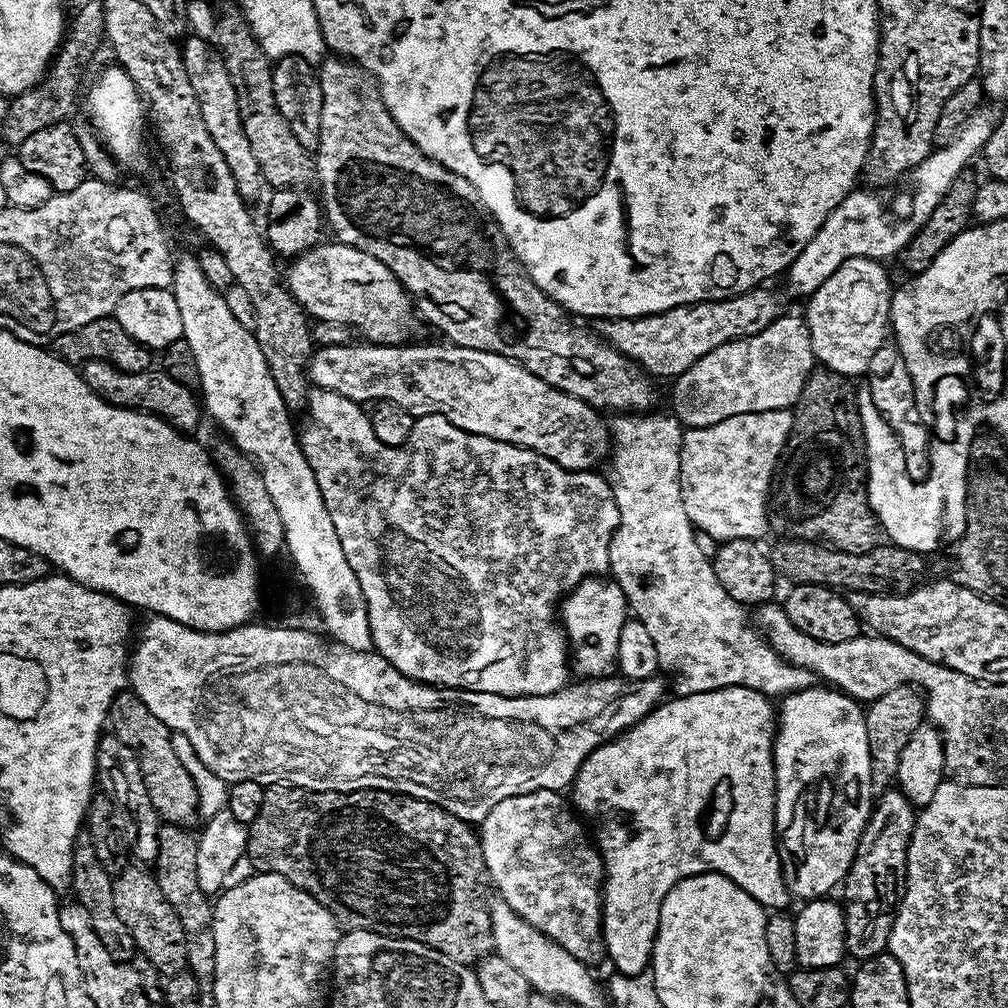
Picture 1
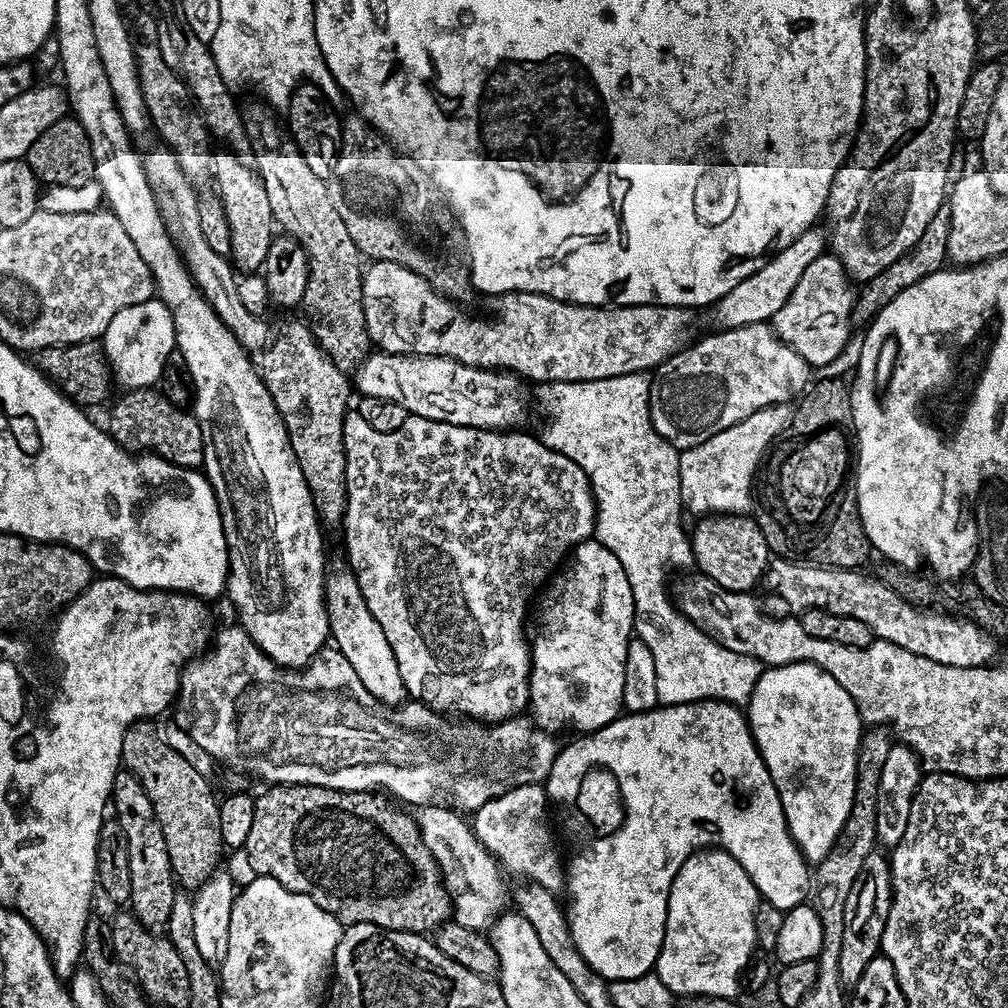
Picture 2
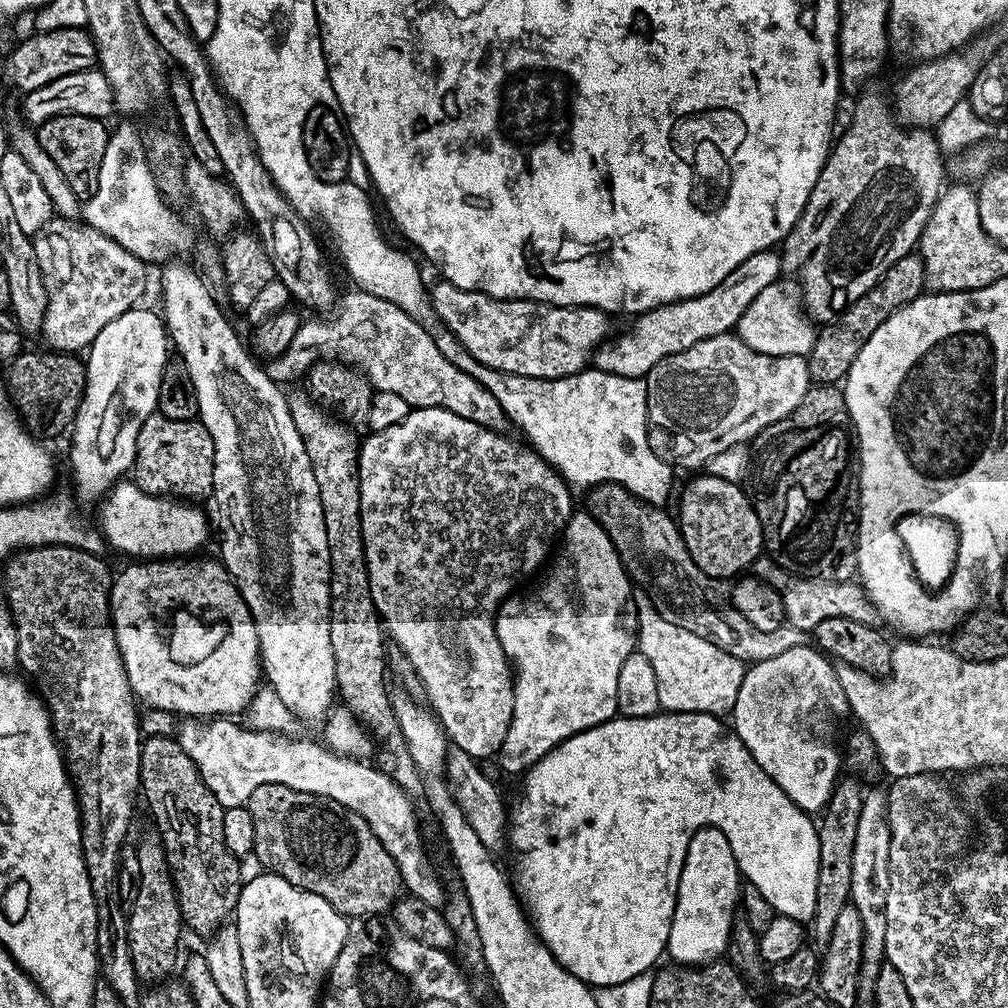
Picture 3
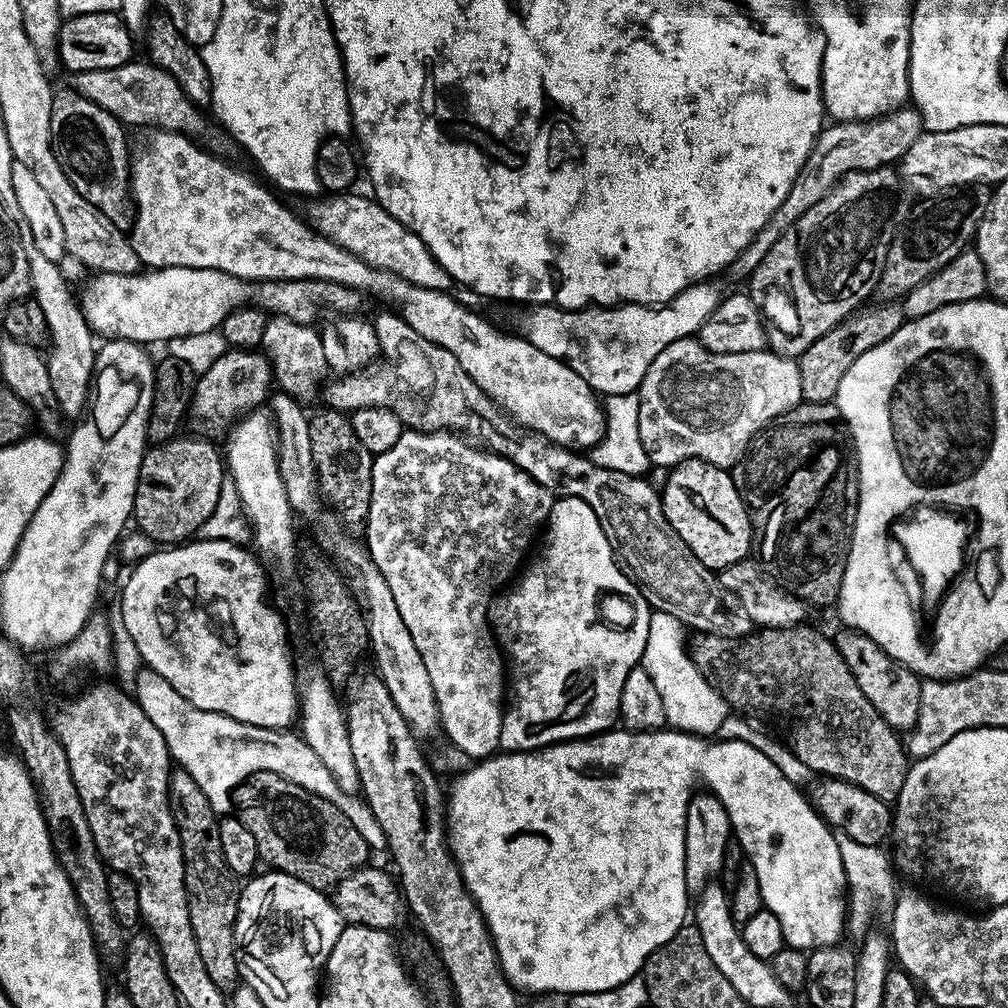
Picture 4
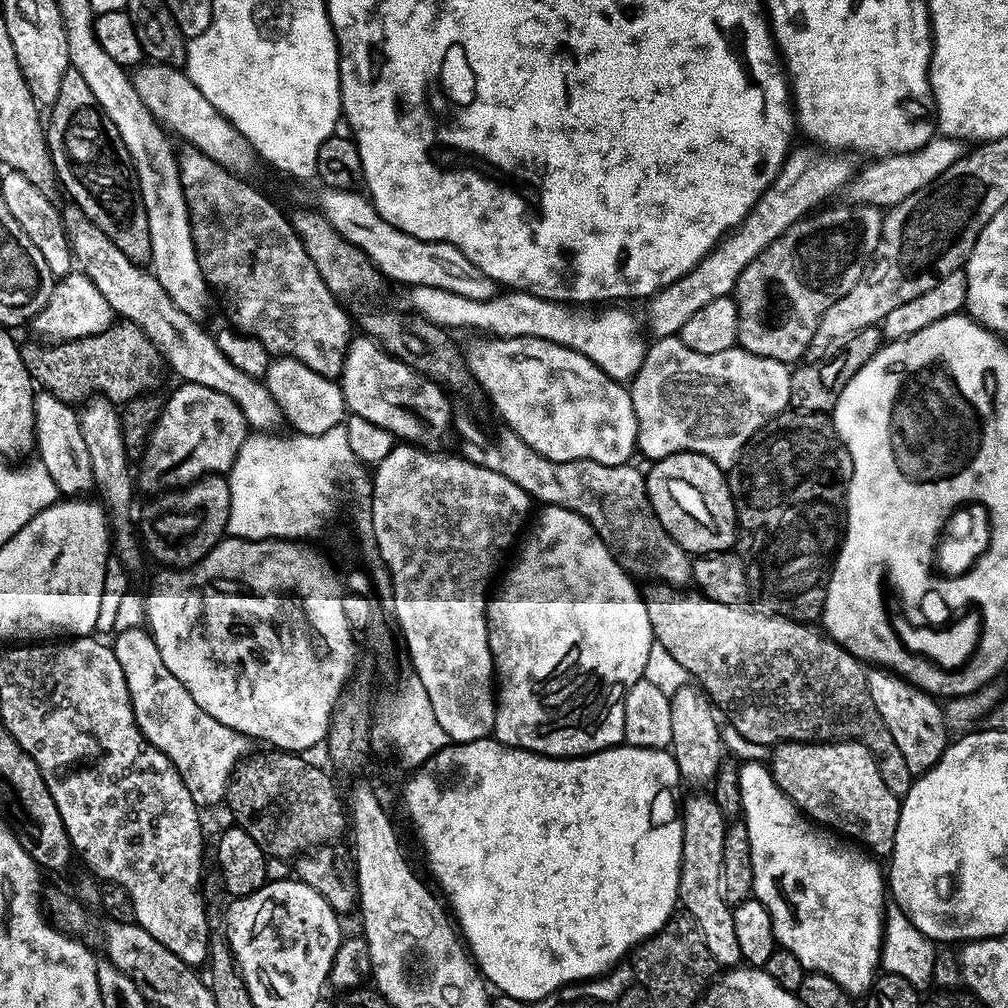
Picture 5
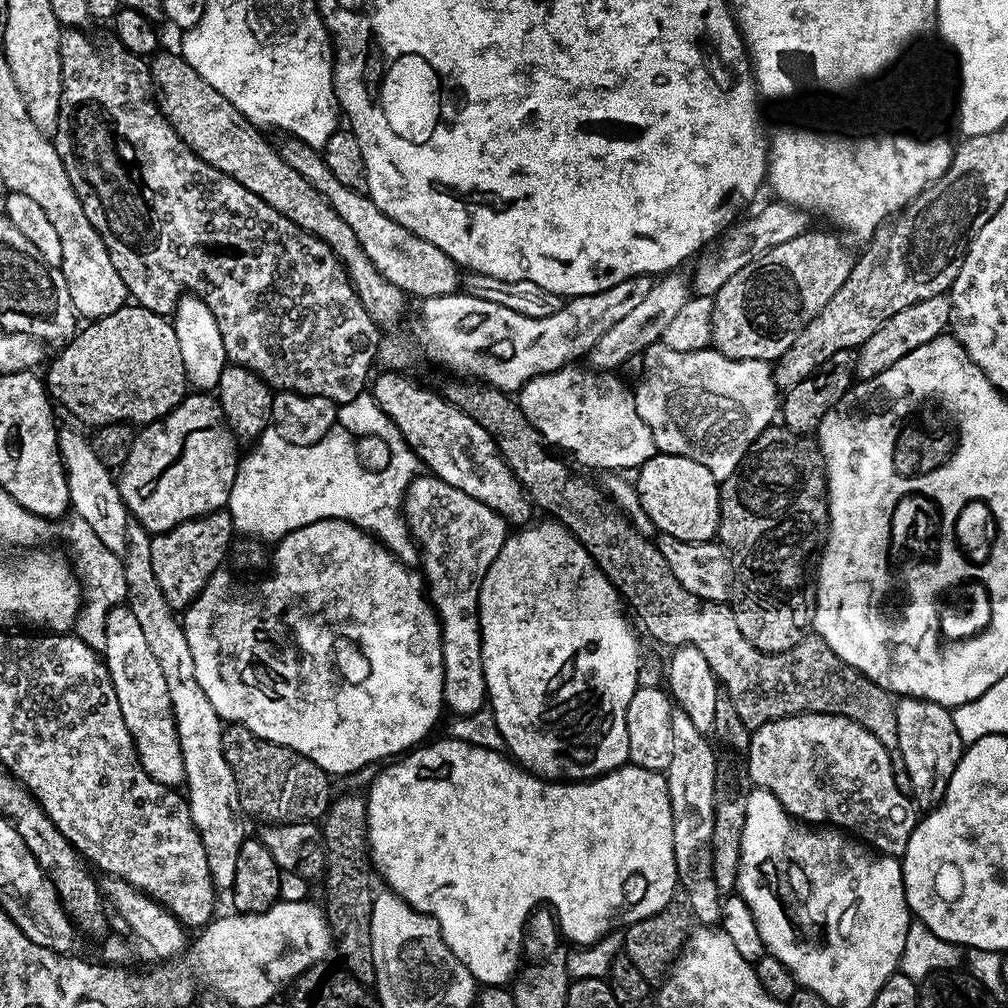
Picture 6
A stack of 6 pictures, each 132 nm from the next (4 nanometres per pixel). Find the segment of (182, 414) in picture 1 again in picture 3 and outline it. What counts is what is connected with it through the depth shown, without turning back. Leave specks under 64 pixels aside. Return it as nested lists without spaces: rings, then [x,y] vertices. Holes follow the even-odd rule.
[[[159,414],[148,416],[136,439],[136,457],[130,480],[151,496],[183,498],[188,502],[200,502],[203,496],[211,497],[214,486],[214,438],[210,438],[210,430],[206,430],[199,419],[175,420]]]

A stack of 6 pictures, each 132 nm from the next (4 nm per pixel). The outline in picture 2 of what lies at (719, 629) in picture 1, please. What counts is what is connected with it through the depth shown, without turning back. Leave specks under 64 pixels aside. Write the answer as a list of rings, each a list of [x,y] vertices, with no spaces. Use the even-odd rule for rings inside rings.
[[[631,372],[630,374],[622,374],[614,378],[598,378],[597,380],[579,380],[578,382],[553,380],[541,383],[537,387],[540,388],[537,392],[535,389],[534,400],[535,403],[537,400],[544,407],[544,412],[548,415],[548,421],[544,424],[542,439],[547,448],[552,448],[555,452],[561,452],[563,456],[570,458],[570,462],[582,466],[582,470],[586,473],[588,480],[592,484],[592,495],[596,497],[596,530],[594,536],[595,539],[600,541],[602,546],[606,546],[606,550],[610,550],[610,554],[614,554],[614,558],[618,558],[618,562],[622,562],[622,570],[626,570],[626,579],[630,582],[630,590],[634,594],[634,618],[632,619],[634,632],[638,639],[646,642],[646,646],[650,646],[650,654],[654,654],[654,670],[658,674],[658,698],[660,699],[660,704],[696,704],[700,700],[725,700],[727,704],[744,706],[747,705],[748,699],[754,694],[754,686],[758,682],[762,671],[760,661],[748,655],[747,651],[727,648],[715,635],[703,632],[694,621],[687,620],[680,612],[680,609],[676,607],[669,592],[670,575],[668,576],[668,571],[671,568],[684,568],[680,570],[691,569],[694,564],[694,557],[692,555],[692,541],[689,533],[686,531],[686,528],[684,532],[683,526],[680,525],[680,512],[682,513],[679,494],[680,452],[673,444],[666,442],[666,438],[662,438],[658,434],[658,430],[654,430],[652,419],[650,418],[650,406],[648,405],[651,385],[651,379],[642,372]]]

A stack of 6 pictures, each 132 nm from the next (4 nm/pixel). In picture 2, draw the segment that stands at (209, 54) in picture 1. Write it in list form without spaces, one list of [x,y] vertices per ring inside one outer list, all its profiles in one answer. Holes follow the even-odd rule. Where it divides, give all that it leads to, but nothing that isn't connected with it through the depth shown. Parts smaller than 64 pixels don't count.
[[[231,150],[213,151],[210,156],[210,176],[216,179],[214,191],[220,198],[226,222],[230,226],[231,263],[240,274],[256,274],[270,254],[274,235],[274,217],[270,210],[270,198],[266,198],[266,186],[251,163],[243,164],[241,157]]]

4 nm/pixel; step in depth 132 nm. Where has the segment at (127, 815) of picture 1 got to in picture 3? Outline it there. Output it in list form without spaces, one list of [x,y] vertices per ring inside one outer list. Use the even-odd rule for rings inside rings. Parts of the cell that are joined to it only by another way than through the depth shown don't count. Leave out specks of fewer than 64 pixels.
[[[149,830],[140,841],[135,841],[134,847],[138,854],[140,881],[127,909],[130,958],[134,960],[134,970],[141,982],[163,982],[175,973],[172,972],[175,968],[177,971],[178,957],[181,955],[182,921],[176,884],[172,880],[168,859],[164,857],[164,844],[155,831]]]

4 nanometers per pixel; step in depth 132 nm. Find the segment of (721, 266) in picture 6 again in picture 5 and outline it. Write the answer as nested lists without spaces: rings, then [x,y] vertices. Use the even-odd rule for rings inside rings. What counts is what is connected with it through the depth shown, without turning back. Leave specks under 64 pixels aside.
[[[934,138],[929,144],[914,152],[873,159],[844,185],[842,196],[845,196],[848,204],[869,204],[872,208],[887,210],[910,198],[910,194],[930,186],[930,182],[934,182],[943,172],[950,170],[950,166],[954,166],[954,162],[958,162],[965,151],[965,145],[959,140]]]

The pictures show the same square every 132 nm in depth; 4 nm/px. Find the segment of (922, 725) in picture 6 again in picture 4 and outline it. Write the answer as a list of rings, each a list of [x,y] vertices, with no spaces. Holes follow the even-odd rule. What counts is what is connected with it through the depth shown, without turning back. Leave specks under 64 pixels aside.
[[[841,627],[840,633],[834,636],[838,654],[850,666],[850,674],[854,674],[854,682],[870,698],[874,710],[882,714],[888,725],[897,730],[911,730],[918,722],[918,706],[920,705],[921,677],[911,672],[904,664],[899,664],[886,650],[882,650],[866,634],[857,628]],[[904,728],[904,729],[903,729]]]

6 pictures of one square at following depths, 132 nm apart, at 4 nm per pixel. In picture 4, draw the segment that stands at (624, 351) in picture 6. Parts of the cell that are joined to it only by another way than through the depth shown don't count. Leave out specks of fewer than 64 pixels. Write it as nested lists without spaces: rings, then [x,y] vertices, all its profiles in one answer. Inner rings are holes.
[[[901,106],[895,112],[887,112],[885,116],[878,116],[875,120],[845,120],[832,122],[821,131],[820,137],[814,142],[798,178],[794,178],[794,186],[790,194],[786,194],[786,202],[778,206],[778,210],[758,230],[758,234],[743,248],[730,272],[736,276],[751,277],[755,268],[766,258],[770,246],[778,242],[778,238],[787,228],[792,228],[814,202],[818,202],[834,187],[848,172],[861,172],[874,168],[886,168],[895,165],[910,150],[920,133],[924,131],[924,124],[920,120],[920,113],[912,106]]]

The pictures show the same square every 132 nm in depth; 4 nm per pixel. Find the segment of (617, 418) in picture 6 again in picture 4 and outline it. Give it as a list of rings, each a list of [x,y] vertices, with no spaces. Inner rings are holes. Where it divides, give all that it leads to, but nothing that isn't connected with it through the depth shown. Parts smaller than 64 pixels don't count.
[[[156,130],[151,133],[153,136],[149,138],[148,145],[141,150],[140,153],[135,153],[134,159],[130,164],[130,195],[134,201],[134,223],[130,229],[130,239],[134,250],[138,254],[141,265],[147,266],[149,269],[155,270],[157,268],[173,268],[174,266],[182,266],[183,268],[209,268],[210,270],[218,270],[225,272],[231,276],[237,276],[243,280],[326,280],[334,282],[335,284],[342,284],[347,288],[355,288],[362,294],[370,292],[376,296],[390,298],[397,304],[398,314],[404,321],[414,330],[418,330],[418,334],[427,341],[436,343],[444,350],[448,350],[450,354],[454,354],[458,358],[458,362],[462,364],[466,374],[470,374],[474,382],[481,387],[493,402],[503,409],[511,419],[515,420],[519,427],[535,434],[537,437],[551,440],[553,444],[559,444],[565,448],[576,450],[588,450],[592,445],[600,441],[604,436],[604,429],[606,427],[606,417],[601,401],[598,399],[597,393],[593,392],[587,382],[582,379],[575,370],[568,364],[563,364],[558,358],[550,358],[550,354],[546,354],[542,350],[538,350],[530,343],[530,341],[521,338],[519,335],[511,334],[507,336],[504,332],[499,332],[494,325],[488,320],[483,320],[476,312],[471,312],[464,304],[459,304],[454,297],[448,296],[447,291],[438,288],[423,288],[422,286],[414,286],[410,282],[406,282],[402,278],[398,278],[398,274],[390,274],[390,270],[382,270],[370,266],[362,258],[358,258],[354,254],[350,254],[342,246],[338,246],[334,242],[327,240],[321,232],[313,230],[311,224],[300,220],[279,200],[281,197],[277,195],[271,187],[263,188],[254,177],[248,172],[243,172],[240,168],[235,168],[232,164],[227,164],[227,159],[221,158],[208,151],[207,148],[201,146],[193,137],[183,136],[181,132],[166,132],[163,130]]]

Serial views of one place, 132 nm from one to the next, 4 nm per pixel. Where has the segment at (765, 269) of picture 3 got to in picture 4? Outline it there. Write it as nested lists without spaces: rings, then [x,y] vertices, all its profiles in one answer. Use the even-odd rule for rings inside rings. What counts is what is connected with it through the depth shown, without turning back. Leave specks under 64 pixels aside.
[[[697,282],[682,290],[667,306],[651,304],[621,304],[619,306],[589,306],[586,308],[558,308],[555,304],[538,304],[523,309],[524,313],[516,320],[515,331],[523,339],[530,341],[538,350],[550,354],[568,364],[601,397],[630,394],[639,389],[650,362],[670,346],[670,342],[695,337],[700,328],[714,314],[722,299],[722,292],[712,282]]]

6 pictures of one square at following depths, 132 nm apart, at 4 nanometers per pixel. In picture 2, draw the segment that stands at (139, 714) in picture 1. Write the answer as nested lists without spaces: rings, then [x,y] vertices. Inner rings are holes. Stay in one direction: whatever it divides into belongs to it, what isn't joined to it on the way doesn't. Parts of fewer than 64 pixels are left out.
[[[151,719],[135,720],[124,732],[120,759],[127,771],[133,772],[142,782],[154,806],[158,826],[162,826],[162,838],[166,838],[166,854],[170,854],[170,866],[176,874],[179,887],[195,890],[208,881],[217,871],[220,852],[224,848],[220,800],[212,793],[209,777],[198,774],[174,746],[168,744],[163,731],[155,728]]]

